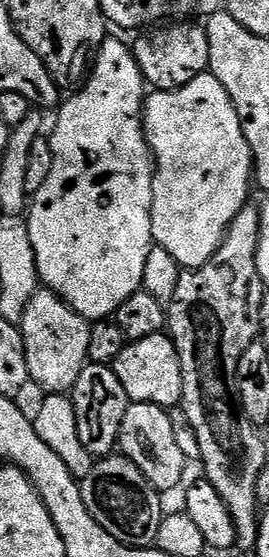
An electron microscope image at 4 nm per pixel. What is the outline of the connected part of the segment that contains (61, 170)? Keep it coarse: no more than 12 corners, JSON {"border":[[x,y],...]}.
{"border":[[105,39],[26,213],[41,285],[89,322],[141,291],[146,81]]}

